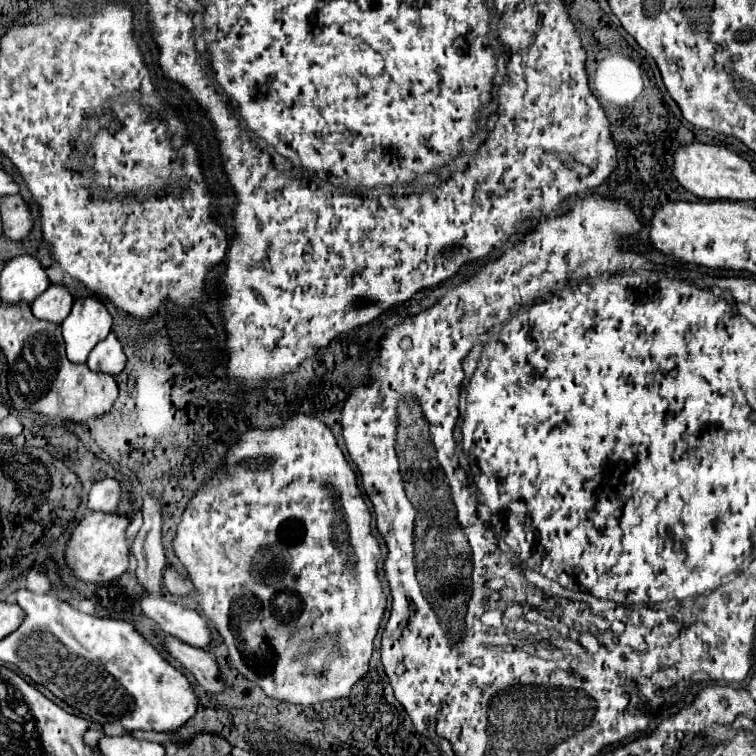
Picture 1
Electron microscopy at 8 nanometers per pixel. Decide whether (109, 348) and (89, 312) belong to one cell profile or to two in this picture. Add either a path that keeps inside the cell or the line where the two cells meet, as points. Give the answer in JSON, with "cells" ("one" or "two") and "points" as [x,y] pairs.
{"cells":"two","points":[[87,363],[89,354],[91,354],[91,352],[95,349],[95,346],[99,344],[99,342],[102,342],[112,331]]}

